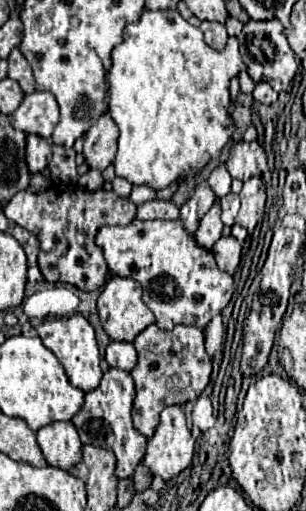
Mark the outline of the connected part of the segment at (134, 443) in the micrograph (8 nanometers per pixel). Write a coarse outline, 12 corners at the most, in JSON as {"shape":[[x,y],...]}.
{"shape":[[110,368],[72,418],[82,444],[112,448],[130,478],[146,452],[134,380]]}

